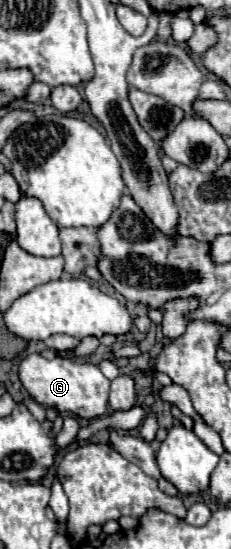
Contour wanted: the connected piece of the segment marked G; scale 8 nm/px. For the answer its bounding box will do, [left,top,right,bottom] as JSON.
[18,354,110,420]

